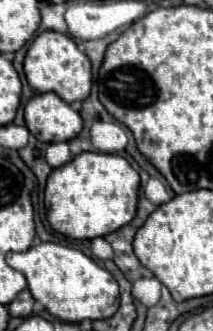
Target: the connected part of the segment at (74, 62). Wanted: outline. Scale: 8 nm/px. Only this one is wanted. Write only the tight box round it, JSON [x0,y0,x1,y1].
[25,31,93,103]

